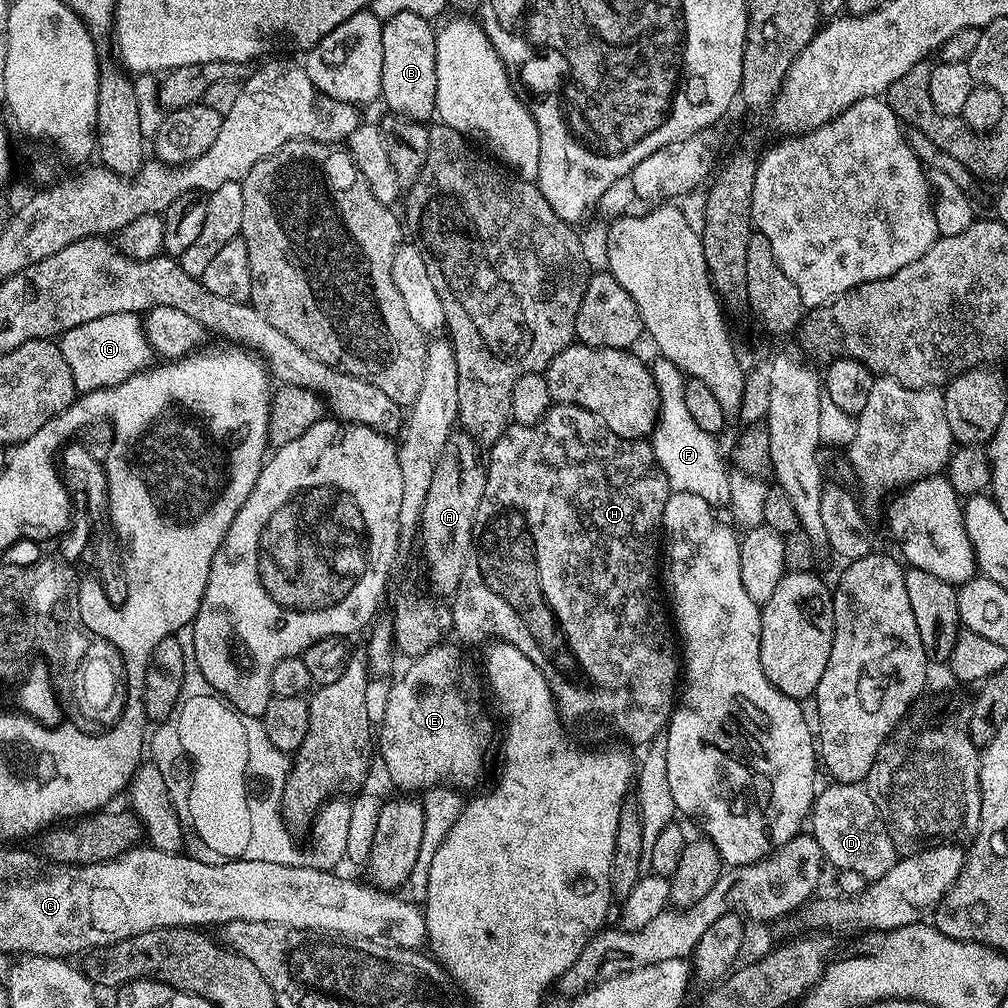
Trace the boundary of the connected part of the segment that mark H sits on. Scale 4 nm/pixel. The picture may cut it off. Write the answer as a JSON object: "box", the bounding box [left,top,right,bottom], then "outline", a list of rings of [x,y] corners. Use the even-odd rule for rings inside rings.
{"box":[450,402,678,745],"outline":[[[556,402],[537,424],[509,424],[502,438],[491,444],[489,452],[492,453],[486,456],[485,492],[473,522],[471,552],[462,570],[461,581],[450,600],[451,631],[454,636],[456,632],[455,639],[476,644],[479,640],[495,638],[522,650],[522,654],[526,654],[526,658],[530,658],[530,662],[542,670],[542,680],[550,686],[561,720],[609,720],[629,740],[629,745],[651,744],[665,731],[678,696],[678,644],[670,627],[670,616],[661,589],[660,592],[656,589],[656,547],[662,544],[664,511],[670,489],[651,443],[644,438],[622,438],[594,414],[590,414],[590,410],[577,404]]]}

